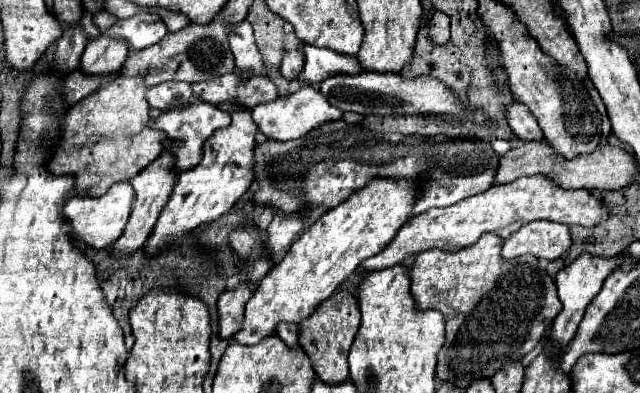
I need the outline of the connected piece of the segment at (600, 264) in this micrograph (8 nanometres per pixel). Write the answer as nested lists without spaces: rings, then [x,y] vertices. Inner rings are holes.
[[[581,255],[577,257],[571,265],[567,265],[565,269],[561,269],[555,277],[555,285],[557,285],[557,293],[561,299],[561,313],[555,317],[553,321],[553,331],[549,337],[549,343],[565,349],[565,345],[569,345],[569,341],[575,337],[577,327],[581,323],[581,317],[587,309],[587,305],[595,299],[595,295],[601,291],[601,285],[605,281],[605,277],[615,269],[615,265],[621,265],[621,257],[611,257],[611,259],[603,259],[603,257],[591,257],[591,255]]]

